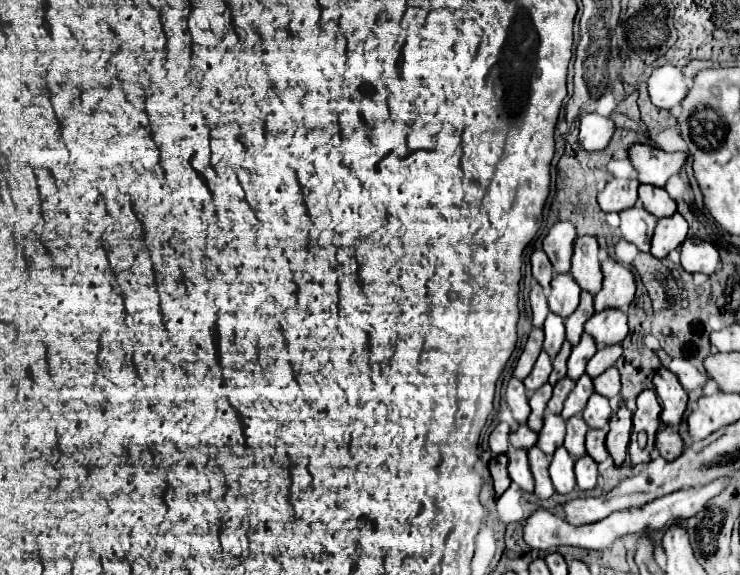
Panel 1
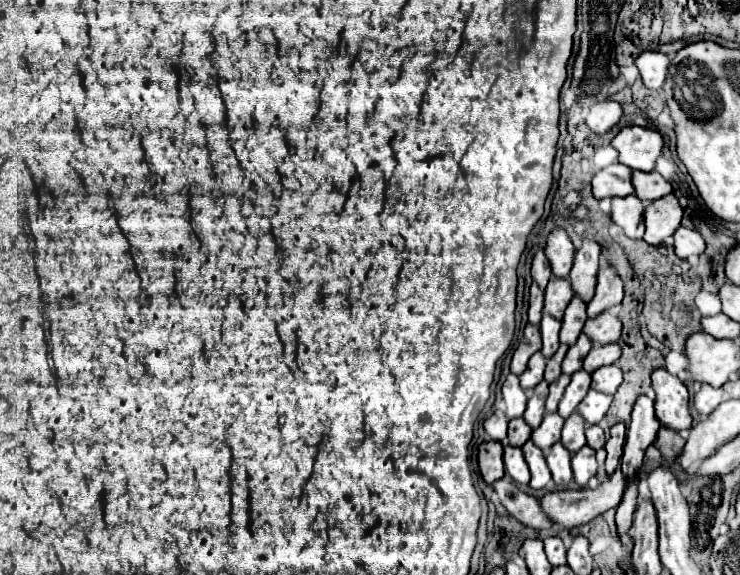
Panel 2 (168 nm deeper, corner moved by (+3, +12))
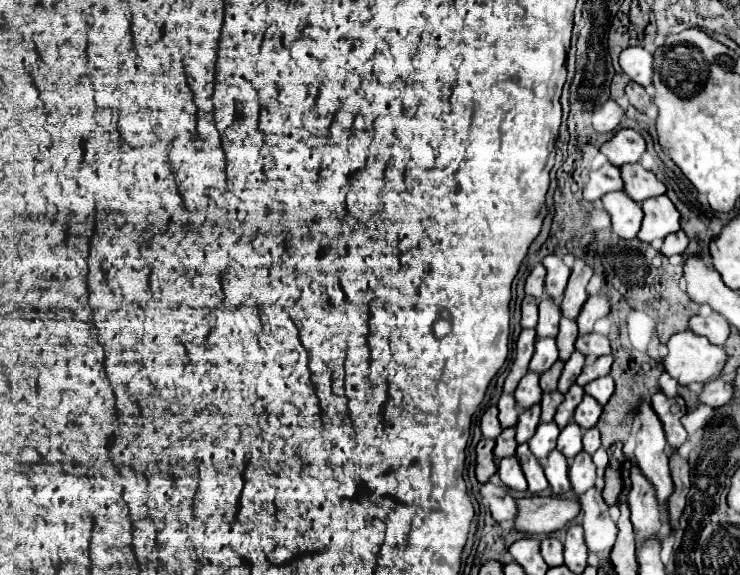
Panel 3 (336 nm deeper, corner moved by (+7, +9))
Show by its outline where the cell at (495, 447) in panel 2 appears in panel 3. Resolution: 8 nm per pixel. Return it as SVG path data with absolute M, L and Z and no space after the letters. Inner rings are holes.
M482 439L476 447L476 479L480 483L486 483L490 475L496 473L496 465L494 465L494 441L492 439Z

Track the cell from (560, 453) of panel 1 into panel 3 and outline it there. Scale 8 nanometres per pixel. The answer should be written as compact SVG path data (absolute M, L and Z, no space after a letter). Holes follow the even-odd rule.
M552 451L544 461L544 473L552 487L554 495L564 495L570 491L570 479L568 479L568 461L560 451Z

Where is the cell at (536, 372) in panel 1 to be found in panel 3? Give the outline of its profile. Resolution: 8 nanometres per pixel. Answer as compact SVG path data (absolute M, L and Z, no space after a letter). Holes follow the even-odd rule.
M528 371L528 373L522 377L518 389L514 391L514 399L516 399L516 403L518 403L522 409L528 409L528 407L540 403L540 399L542 399L542 389L540 389L540 385L538 385L538 379L540 379L538 373Z

